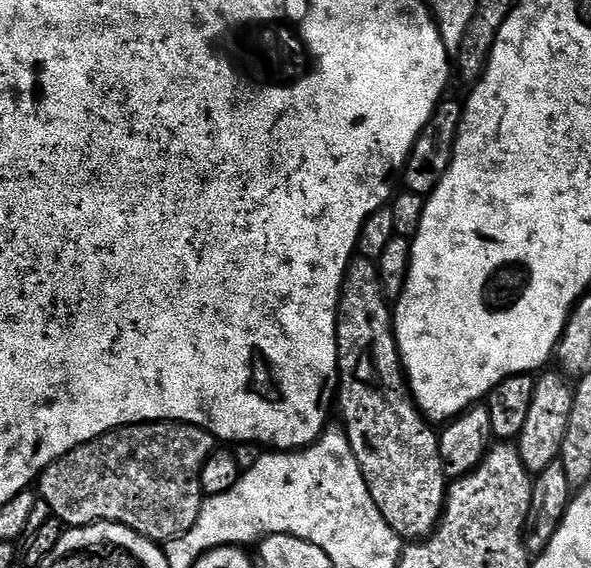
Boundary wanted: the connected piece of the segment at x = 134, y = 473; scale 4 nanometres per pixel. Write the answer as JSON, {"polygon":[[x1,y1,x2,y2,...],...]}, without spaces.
{"polygon":[[179,422,131,424,129,428,119,428,113,432,102,434,98,438,94,438,74,450,70,450,70,454,58,458,53,464,46,466,46,470,40,475,38,481,38,496,39,499,46,502,46,506,50,506,53,517,62,521,68,528,81,528,87,524,97,524,105,520,106,522,114,522,115,524,126,526,130,530,142,534,148,540,167,542,179,536,184,536,186,530,190,530,190,526,194,526,194,522,198,522,200,508,204,505,206,499,200,490,200,475,202,474,203,467,206,466,207,460,212,456,213,451,213,437,209,436,206,430,202,430,198,426,190,426,189,424,181,424]]}

